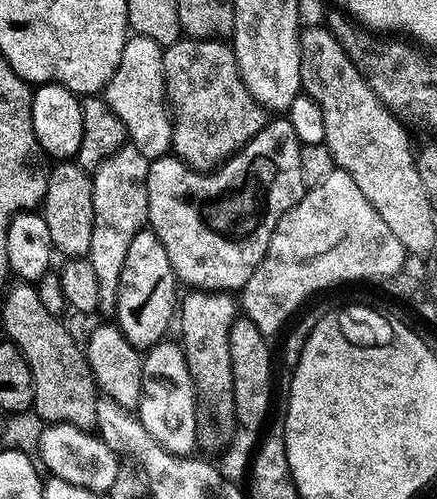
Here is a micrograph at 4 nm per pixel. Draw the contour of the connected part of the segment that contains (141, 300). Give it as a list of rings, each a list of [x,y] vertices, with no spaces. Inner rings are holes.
[[[155,237],[134,239],[123,263],[114,312],[117,328],[124,333],[127,344],[146,351],[165,338],[172,315],[176,313],[176,287],[178,280],[162,242]]]

